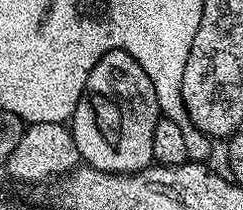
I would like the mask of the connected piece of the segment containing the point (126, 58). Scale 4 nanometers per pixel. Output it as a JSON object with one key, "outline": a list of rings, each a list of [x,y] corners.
{"outline":[[[121,49],[104,53],[92,69],[86,91],[68,126],[75,138],[79,160],[113,175],[143,171],[154,163],[152,133],[160,118],[156,89],[148,73],[129,53]]]}

